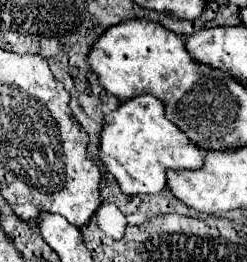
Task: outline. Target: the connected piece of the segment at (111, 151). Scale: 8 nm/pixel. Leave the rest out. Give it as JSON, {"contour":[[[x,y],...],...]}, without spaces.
{"contour":[[[151,94],[135,96],[127,102],[123,102],[119,108],[109,112],[103,118],[103,130],[99,134],[99,158],[105,164],[105,168],[115,176],[119,182],[119,188],[127,196],[135,194],[157,194],[165,188],[165,172],[169,168],[181,170],[181,168],[201,168],[203,166],[203,152],[173,124],[165,118],[165,106],[161,100],[157,100]]]}

